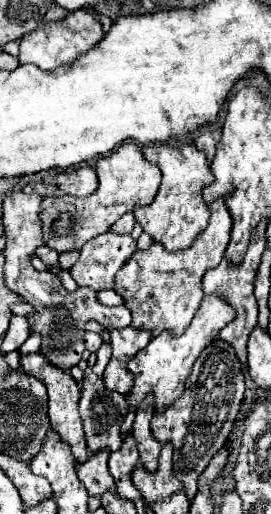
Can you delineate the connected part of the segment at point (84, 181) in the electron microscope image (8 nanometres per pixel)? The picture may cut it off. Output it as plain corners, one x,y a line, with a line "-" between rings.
89,166
73,168
73,170
65,170
65,172
57,172
57,174
47,174
43,178
43,182
55,184
65,194
73,194
73,196
89,196
91,192
97,190
97,176
95,176
93,168
89,168

